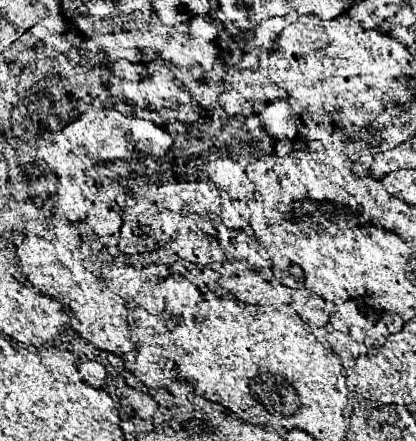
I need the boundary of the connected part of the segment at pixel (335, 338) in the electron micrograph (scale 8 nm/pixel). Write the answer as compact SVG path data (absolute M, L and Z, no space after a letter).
M329 331L327 333L327 343L329 347L339 355L339 357L361 357L367 353L367 347L359 341L355 341L351 335L345 333L337 333L337 331Z

